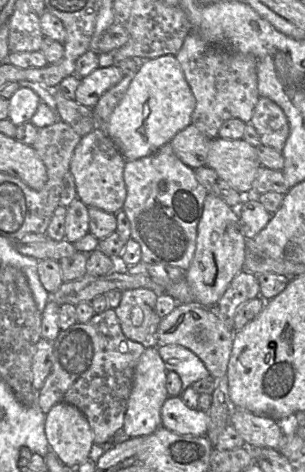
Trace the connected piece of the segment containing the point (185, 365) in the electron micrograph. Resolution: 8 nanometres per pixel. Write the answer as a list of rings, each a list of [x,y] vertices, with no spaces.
[[[158,345],[158,352],[168,371],[176,372],[182,381],[182,391],[194,382],[210,375],[204,363],[191,350],[180,345]]]

